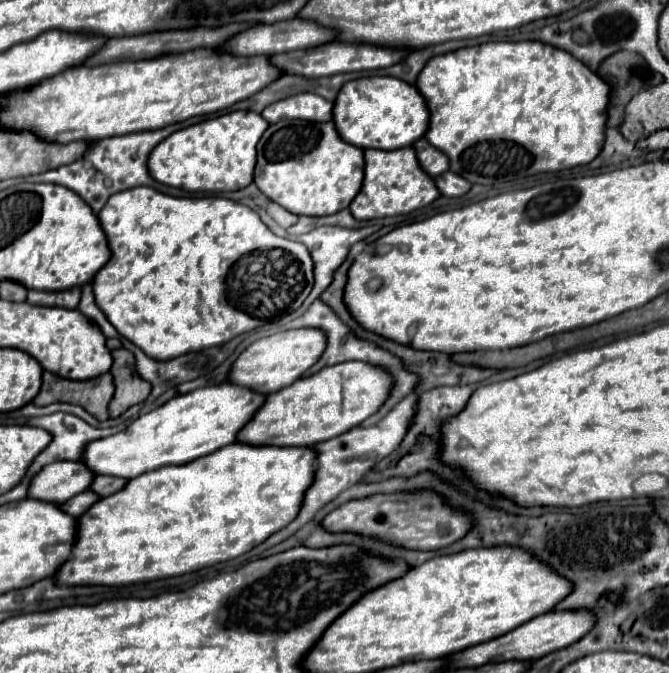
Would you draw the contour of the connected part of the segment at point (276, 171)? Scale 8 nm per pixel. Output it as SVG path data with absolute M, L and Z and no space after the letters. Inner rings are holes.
M279 121L261 137L255 167L257 187L293 215L323 217L345 209L361 189L365 159L363 149L345 143L333 121Z

